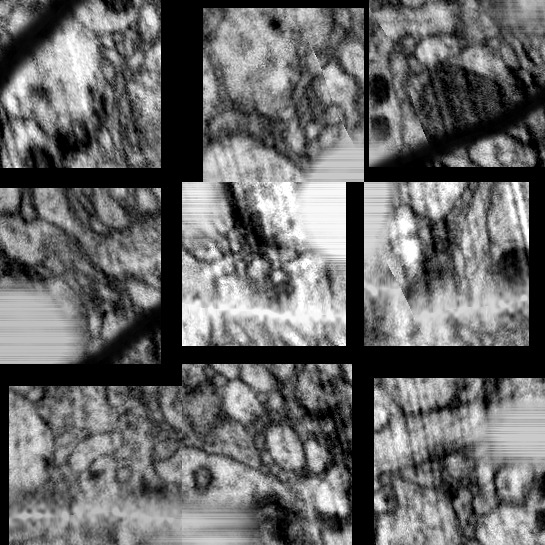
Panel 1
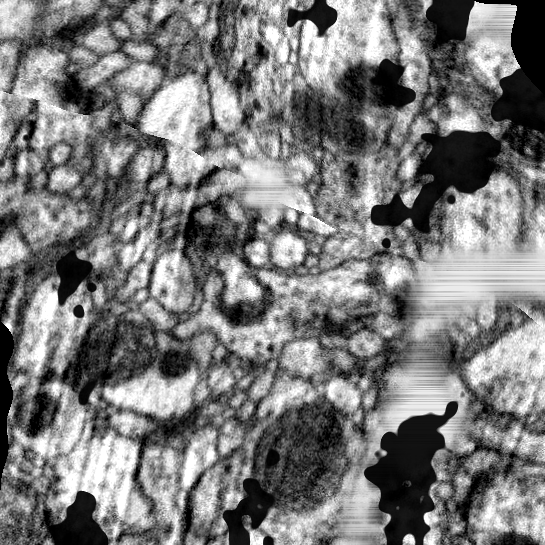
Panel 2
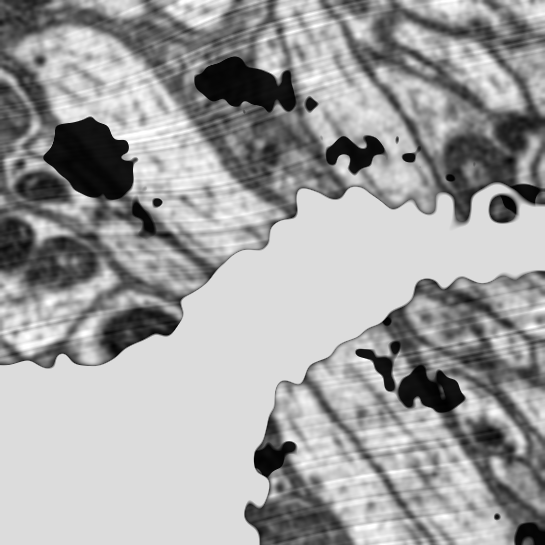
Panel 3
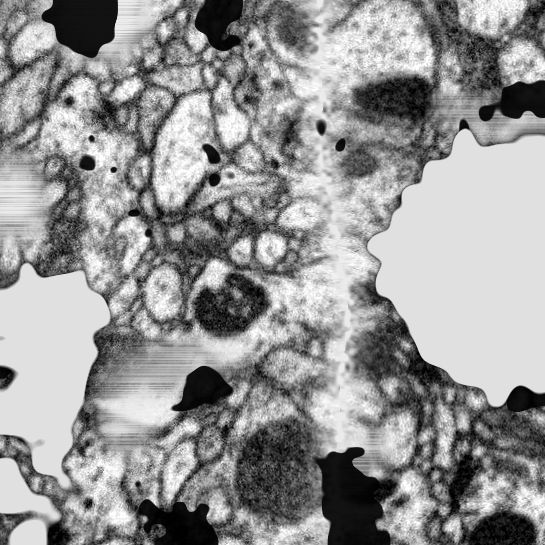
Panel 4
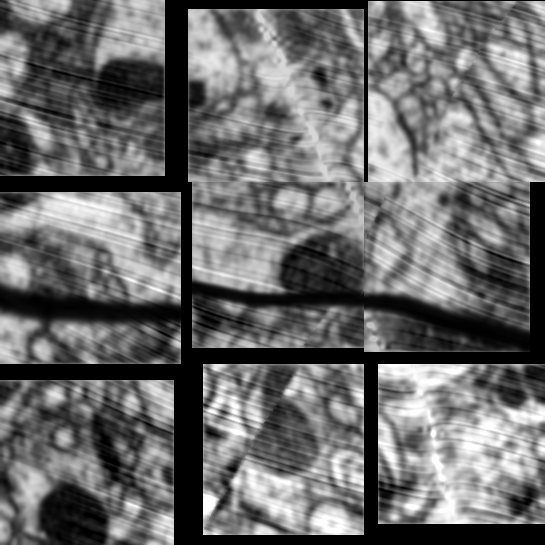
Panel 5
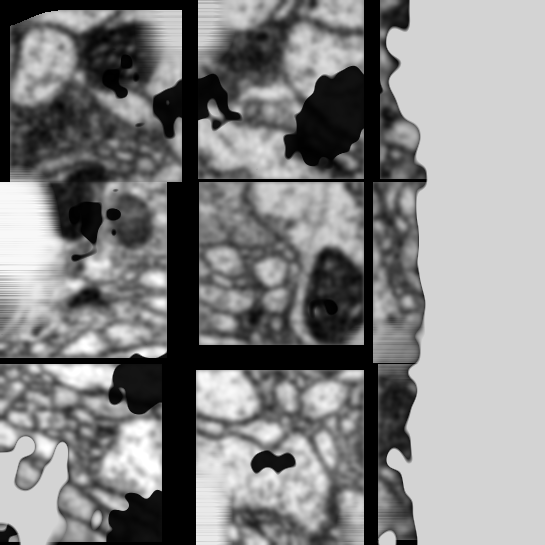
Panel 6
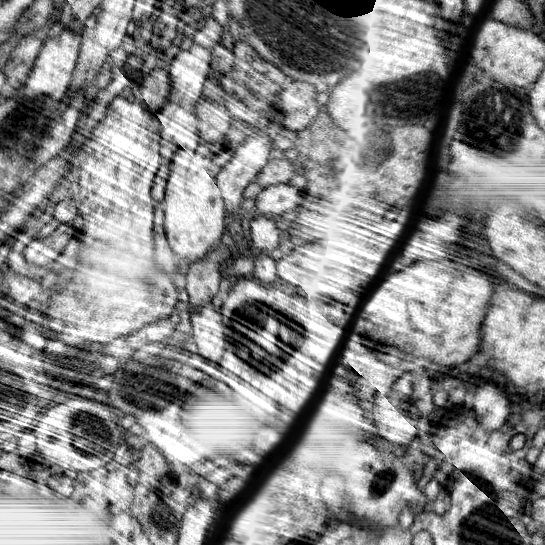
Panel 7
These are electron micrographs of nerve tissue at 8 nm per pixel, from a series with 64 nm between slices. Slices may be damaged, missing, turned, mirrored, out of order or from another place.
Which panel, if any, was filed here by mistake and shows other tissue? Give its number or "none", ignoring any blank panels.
3

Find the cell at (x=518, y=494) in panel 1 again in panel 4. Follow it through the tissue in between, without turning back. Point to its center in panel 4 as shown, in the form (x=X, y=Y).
(x=395, y=438)

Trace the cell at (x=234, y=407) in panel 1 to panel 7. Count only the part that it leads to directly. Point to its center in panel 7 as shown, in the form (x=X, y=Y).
(x=282, y=198)

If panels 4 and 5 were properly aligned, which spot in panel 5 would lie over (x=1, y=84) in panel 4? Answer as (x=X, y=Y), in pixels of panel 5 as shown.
(x=535, y=104)

